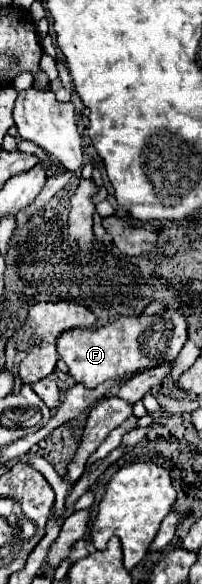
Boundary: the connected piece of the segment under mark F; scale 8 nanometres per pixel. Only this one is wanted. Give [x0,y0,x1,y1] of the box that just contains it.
[58,310,186,388]

